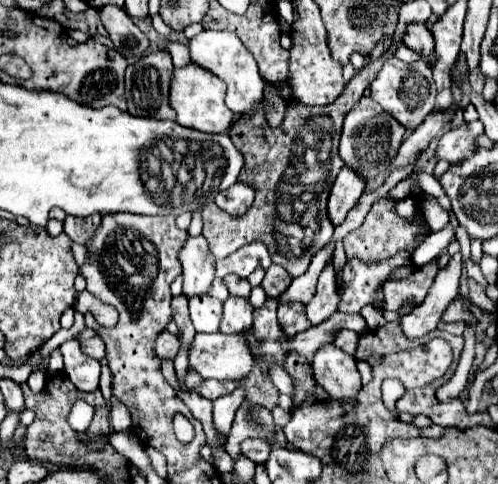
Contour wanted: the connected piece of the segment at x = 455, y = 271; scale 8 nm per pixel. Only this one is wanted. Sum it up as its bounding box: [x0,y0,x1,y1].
[401,253,463,337]

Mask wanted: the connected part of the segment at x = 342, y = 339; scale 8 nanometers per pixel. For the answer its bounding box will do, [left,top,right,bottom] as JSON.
[331,331,359,355]

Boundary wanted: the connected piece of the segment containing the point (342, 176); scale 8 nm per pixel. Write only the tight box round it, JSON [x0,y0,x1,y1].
[329,165,365,225]

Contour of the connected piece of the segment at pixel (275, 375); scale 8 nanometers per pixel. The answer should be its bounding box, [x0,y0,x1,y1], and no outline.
[269,365,293,397]

